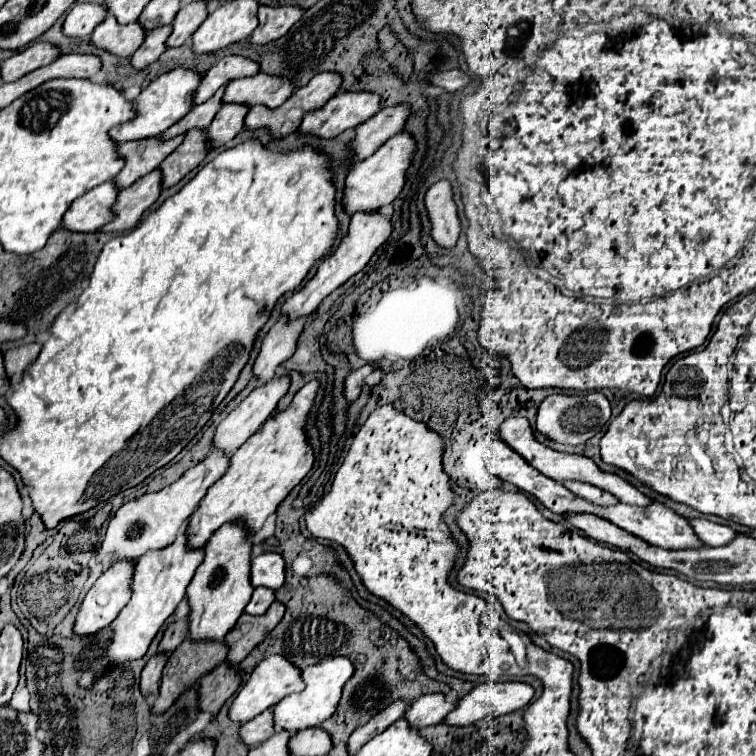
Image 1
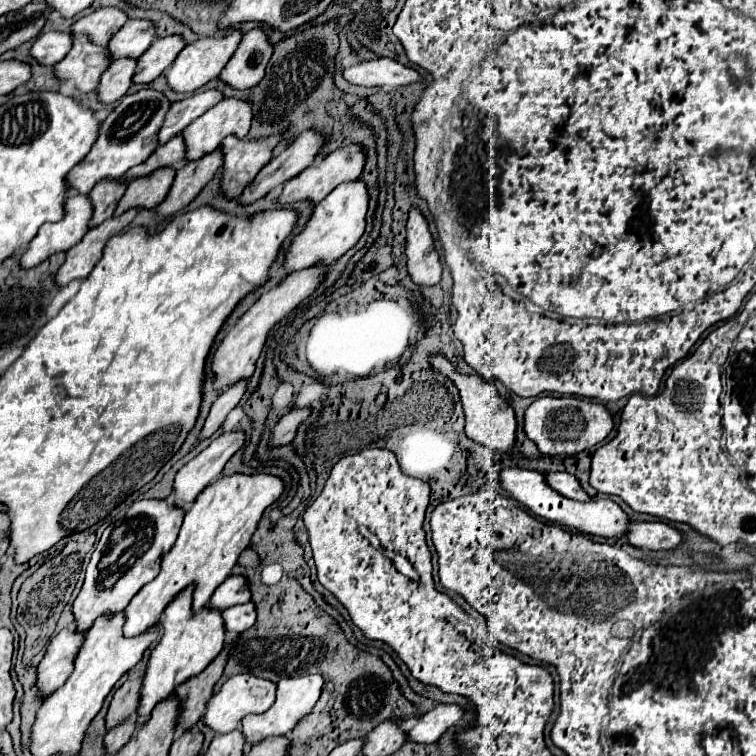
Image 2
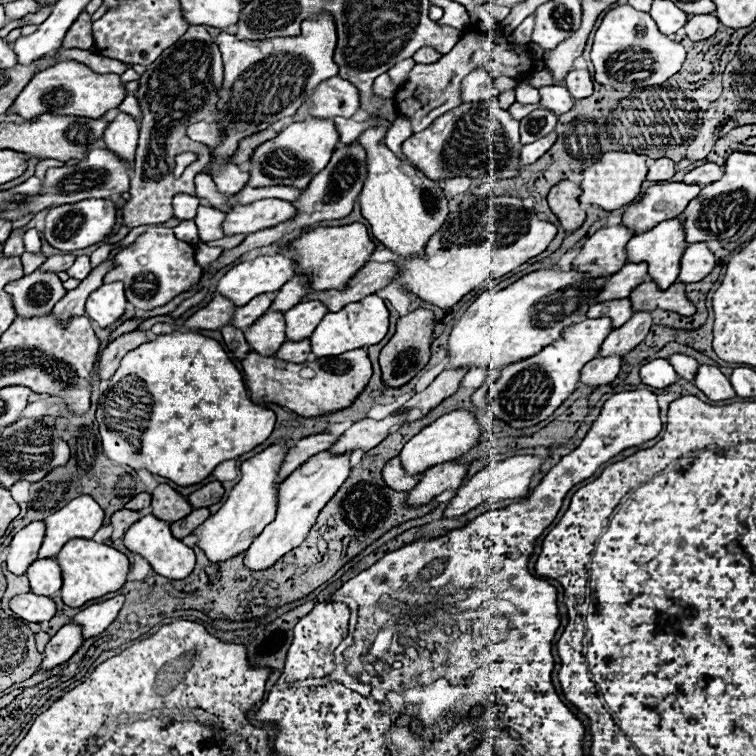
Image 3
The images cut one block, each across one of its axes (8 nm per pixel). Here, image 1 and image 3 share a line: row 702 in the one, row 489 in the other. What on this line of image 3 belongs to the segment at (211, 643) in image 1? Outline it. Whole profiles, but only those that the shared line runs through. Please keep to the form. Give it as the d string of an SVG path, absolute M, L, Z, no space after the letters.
M160 484L152 492L152 504L150 506L152 506L152 514L164 522L176 522L194 510L188 504L188 500L184 496L180 496L176 490L172 490L168 484Z

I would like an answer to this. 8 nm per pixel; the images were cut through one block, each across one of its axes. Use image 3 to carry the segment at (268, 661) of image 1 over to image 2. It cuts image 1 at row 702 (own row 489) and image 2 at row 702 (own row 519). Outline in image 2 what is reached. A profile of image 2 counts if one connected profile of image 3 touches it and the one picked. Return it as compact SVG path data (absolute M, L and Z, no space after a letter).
M236 674L232 676L228 682L224 682L222 690L218 694L214 694L210 700L208 700L208 706L206 706L206 712L204 712L204 722L220 732L220 734L226 734L226 732L232 732L238 728L240 720L248 714L260 714L264 710L268 710L276 700L276 684L270 682L270 680L264 680L264 678L258 678L254 674Z

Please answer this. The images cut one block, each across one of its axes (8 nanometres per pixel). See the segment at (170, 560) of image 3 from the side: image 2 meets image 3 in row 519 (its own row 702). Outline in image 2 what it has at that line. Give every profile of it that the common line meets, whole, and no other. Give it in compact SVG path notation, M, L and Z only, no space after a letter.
M192 586L184 588L180 594L174 596L174 600L164 610L164 616L162 616L164 634L162 634L158 646L152 650L150 662L146 668L144 686L142 686L142 700L140 700L140 708L138 708L138 726L150 718L152 708L160 700L168 698L176 690L178 684L182 684L190 676L196 676L198 672L202 672L224 648L226 626L224 626L222 610L214 610L210 606L204 606L194 612L192 594L194 594Z

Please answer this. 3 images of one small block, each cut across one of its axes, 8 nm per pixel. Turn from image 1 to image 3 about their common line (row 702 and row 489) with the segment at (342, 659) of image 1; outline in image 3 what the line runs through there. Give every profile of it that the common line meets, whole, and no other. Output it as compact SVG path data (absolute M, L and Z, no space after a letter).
M320 452L306 460L300 468L296 468L278 488L278 506L276 506L276 518L264 528L264 532L250 544L250 548L244 552L244 566L252 572L260 572L276 564L284 554L288 554L292 548L300 546L312 524L316 522L316 516L320 514L320 508L338 492L340 484L348 478L350 472L350 454L332 456L328 452Z

